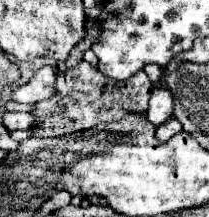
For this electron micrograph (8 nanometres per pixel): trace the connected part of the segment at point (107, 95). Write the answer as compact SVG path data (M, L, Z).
M83 59L65 73L57 73L53 97L35 105L35 109L31 111L35 117L35 125L31 127L31 137L35 139L61 137L75 131L85 131L89 127L95 127L97 123L117 121L127 111L145 113L151 91L153 91L153 83L149 81L143 69L131 75L127 81L107 81L107 77L103 77L103 73L97 71L97 65L91 65Z

